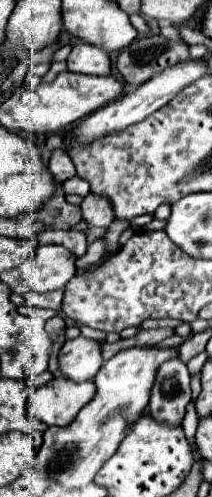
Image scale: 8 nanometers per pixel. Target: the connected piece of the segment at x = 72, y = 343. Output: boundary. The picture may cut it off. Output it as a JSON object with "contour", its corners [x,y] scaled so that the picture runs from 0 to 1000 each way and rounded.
{"contour":[[[396,676],[311,684],[274,716],[283,744],[302,757],[358,769],[434,765],[491,732],[481,692]]]}

